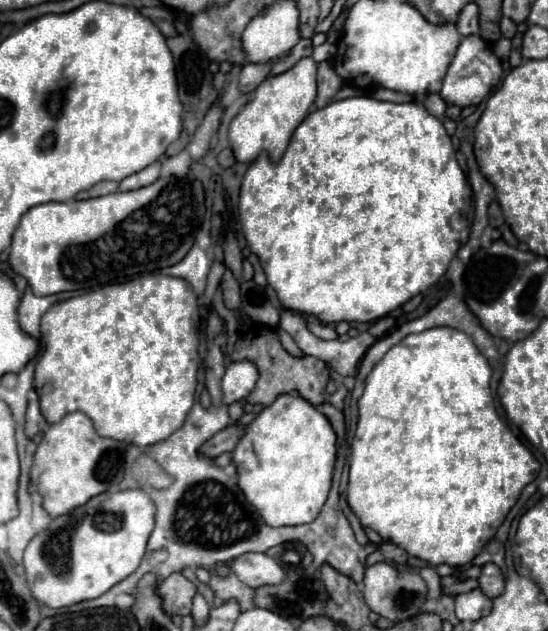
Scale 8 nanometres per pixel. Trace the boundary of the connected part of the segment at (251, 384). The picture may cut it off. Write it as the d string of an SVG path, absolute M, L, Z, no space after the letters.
M234 361L228 365L226 375L222 379L222 391L224 391L224 403L232 405L236 401L242 401L250 395L250 391L256 387L258 381L258 369L252 361Z

